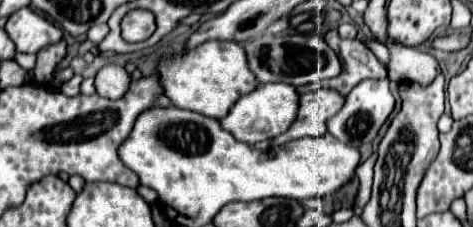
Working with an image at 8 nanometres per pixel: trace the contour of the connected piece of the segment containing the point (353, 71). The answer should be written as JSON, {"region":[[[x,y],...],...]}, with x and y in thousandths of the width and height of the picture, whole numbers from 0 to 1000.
{"region":[[[698,137],[689,172],[706,172],[706,225],[723,260],[723,419],[736,419],[748,374],[770,348],[812,348],[820,330],[816,286],[803,278],[782,216],[757,172],[710,172]]]}

